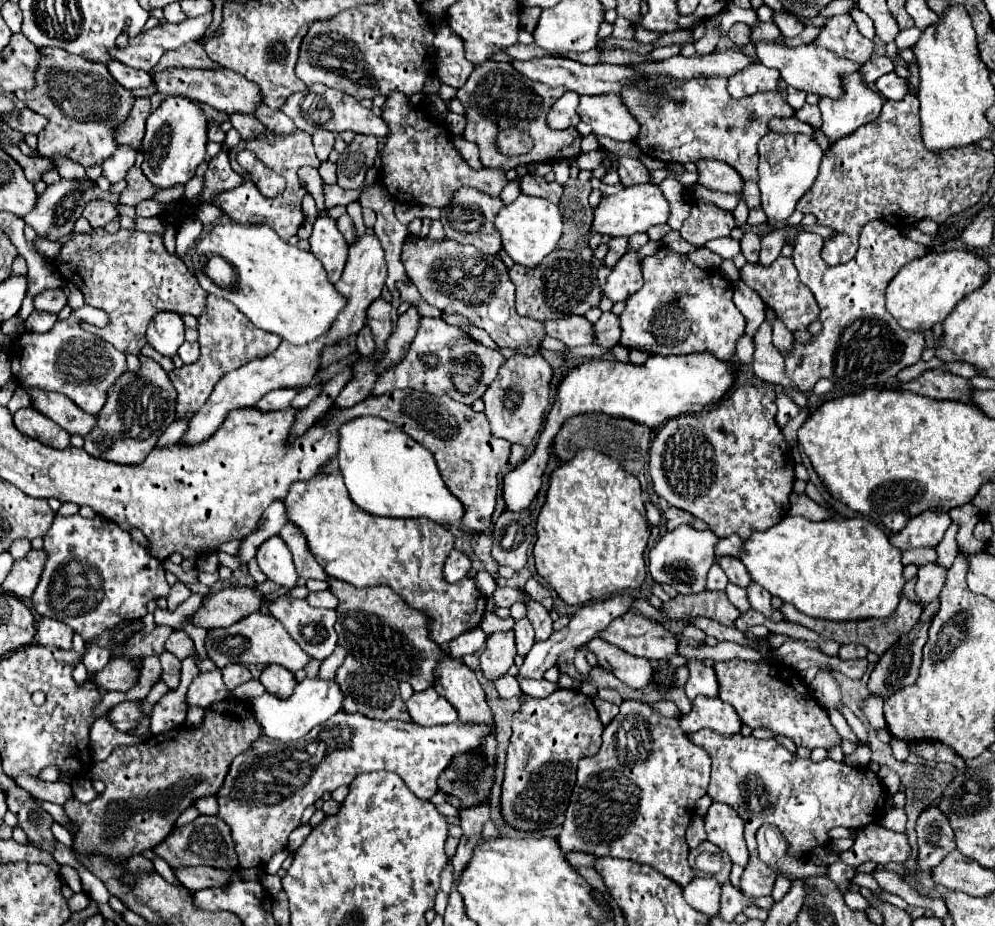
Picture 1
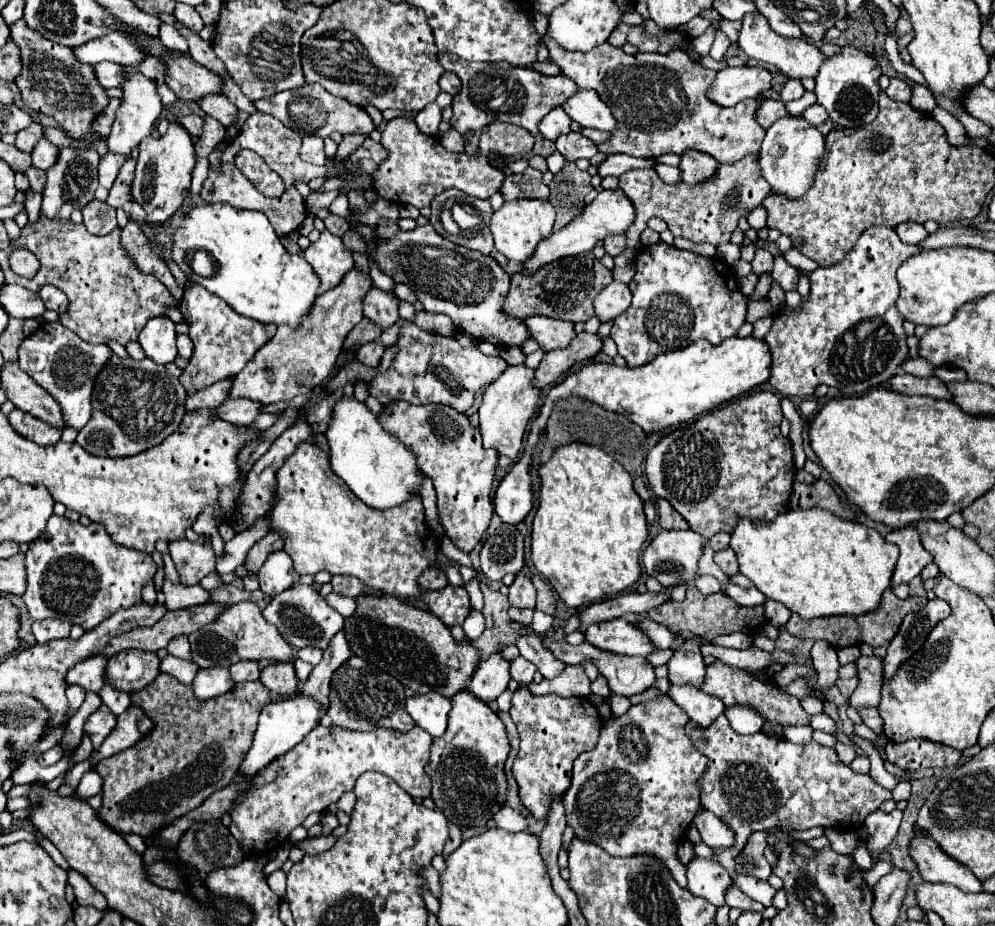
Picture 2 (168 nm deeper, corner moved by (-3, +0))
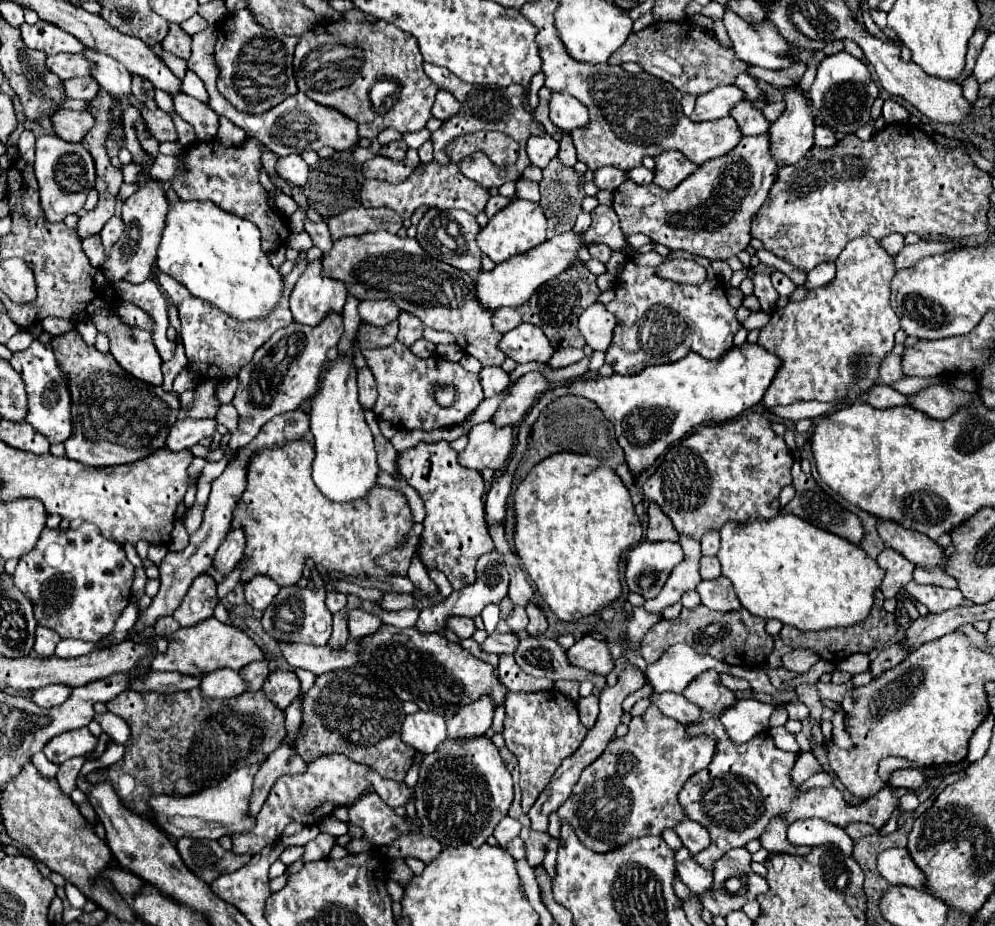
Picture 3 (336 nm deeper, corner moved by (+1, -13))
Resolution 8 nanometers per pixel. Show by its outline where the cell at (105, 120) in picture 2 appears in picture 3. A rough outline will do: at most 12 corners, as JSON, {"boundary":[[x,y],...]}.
{"boundary":[[56,110],[50,116],[56,136],[82,142],[94,124],[88,112]]}

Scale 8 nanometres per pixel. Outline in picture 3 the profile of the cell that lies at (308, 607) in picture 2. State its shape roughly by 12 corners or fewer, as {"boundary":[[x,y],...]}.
{"boundary":[[284,586],[262,616],[278,642],[324,646],[332,614],[322,586]]}

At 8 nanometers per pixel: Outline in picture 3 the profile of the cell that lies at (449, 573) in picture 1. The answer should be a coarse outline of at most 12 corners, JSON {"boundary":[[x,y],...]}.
{"boundary":[[382,594],[378,606],[382,610],[414,608],[412,594]]}

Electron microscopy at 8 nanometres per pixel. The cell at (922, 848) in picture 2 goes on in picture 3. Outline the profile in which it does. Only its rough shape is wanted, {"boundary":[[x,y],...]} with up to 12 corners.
{"boundary":[[888,848],[876,868],[890,884],[924,890],[906,848]]}

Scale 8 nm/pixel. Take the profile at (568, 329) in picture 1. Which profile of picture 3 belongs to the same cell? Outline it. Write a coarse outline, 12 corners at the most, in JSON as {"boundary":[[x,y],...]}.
{"boundary":[[538,326],[506,332],[498,348],[518,364],[548,362],[554,348]]}

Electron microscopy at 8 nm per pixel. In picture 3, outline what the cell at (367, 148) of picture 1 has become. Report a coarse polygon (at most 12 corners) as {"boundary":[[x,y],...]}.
{"boundary":[[416,150],[404,162],[386,156],[364,162],[364,178],[404,182],[418,166]]}

